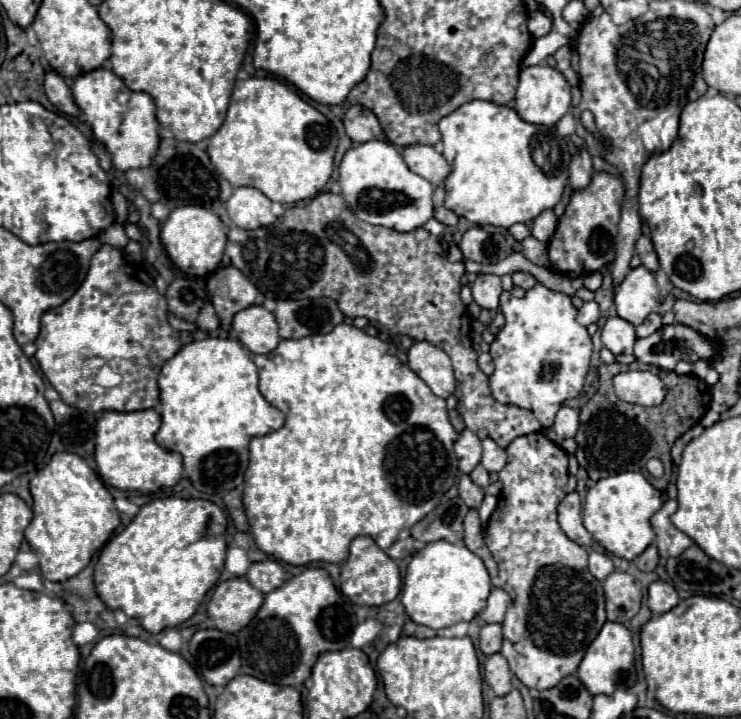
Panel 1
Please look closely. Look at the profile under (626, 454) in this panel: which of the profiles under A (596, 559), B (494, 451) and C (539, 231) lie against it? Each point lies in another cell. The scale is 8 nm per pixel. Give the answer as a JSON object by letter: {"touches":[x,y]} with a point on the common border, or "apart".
{"A":"apart","B":"apart","C":"apart"}

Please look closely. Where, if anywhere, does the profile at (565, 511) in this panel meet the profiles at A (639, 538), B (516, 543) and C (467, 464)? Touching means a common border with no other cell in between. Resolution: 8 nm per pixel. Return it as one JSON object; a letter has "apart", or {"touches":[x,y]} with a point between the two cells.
{"A":{"touches":[583,523]},"B":{"touches":[563,530]},"C":"apart"}

